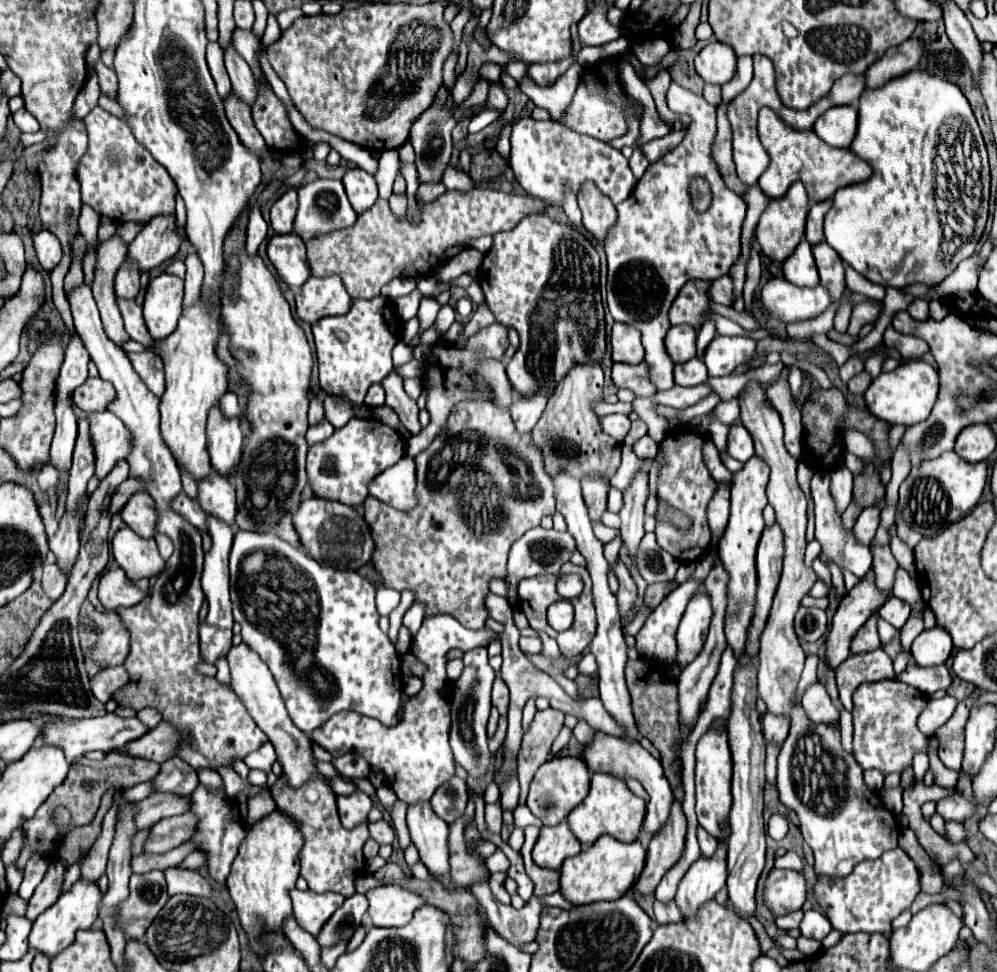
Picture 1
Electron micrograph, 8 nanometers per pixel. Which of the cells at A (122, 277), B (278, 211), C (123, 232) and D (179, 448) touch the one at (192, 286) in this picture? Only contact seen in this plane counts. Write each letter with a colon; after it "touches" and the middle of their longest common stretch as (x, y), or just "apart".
A: apart
B: apart
C: apart
D: touches (192, 306)

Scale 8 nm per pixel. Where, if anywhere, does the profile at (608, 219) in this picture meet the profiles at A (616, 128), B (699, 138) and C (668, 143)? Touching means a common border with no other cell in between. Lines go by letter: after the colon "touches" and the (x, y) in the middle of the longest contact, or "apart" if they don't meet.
A: apart
B: touches (611, 227)
C: apart

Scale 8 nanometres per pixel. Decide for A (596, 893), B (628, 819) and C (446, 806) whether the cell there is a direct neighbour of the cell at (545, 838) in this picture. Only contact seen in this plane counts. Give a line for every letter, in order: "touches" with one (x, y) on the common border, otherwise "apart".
A: touches (569, 856)
B: touches (573, 833)
C: apart

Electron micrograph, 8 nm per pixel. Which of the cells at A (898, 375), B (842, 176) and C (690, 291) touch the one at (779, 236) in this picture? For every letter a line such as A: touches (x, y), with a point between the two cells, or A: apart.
A: apart
B: touches (788, 189)
C: apart

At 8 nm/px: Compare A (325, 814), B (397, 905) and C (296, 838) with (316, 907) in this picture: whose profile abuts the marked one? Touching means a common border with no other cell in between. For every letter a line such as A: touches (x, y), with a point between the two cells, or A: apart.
A: touches (327, 892)
B: apart
C: touches (291, 902)

